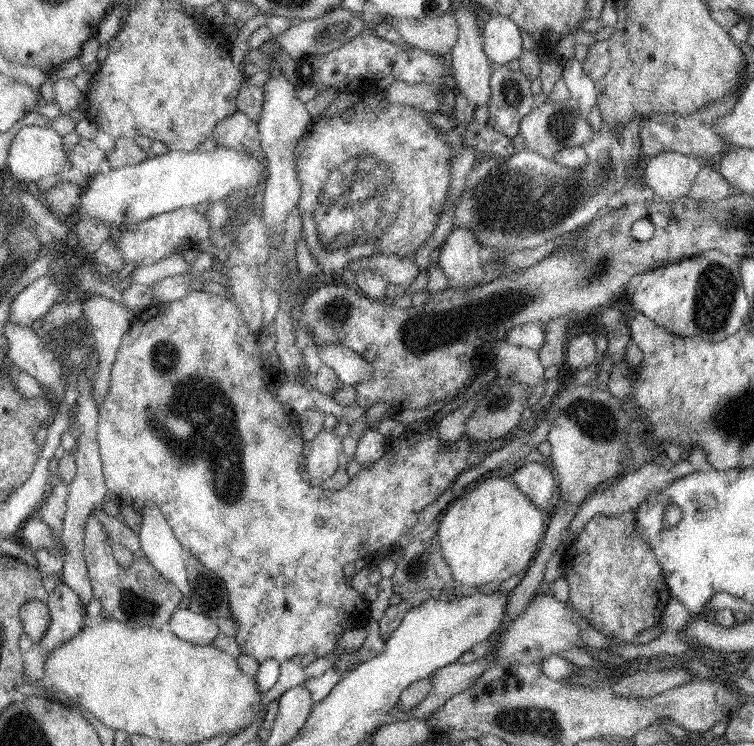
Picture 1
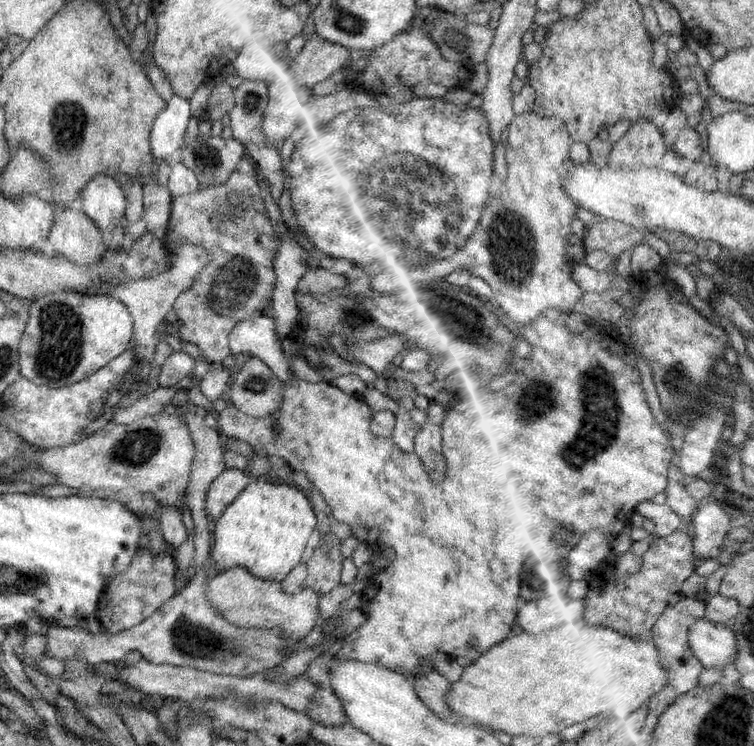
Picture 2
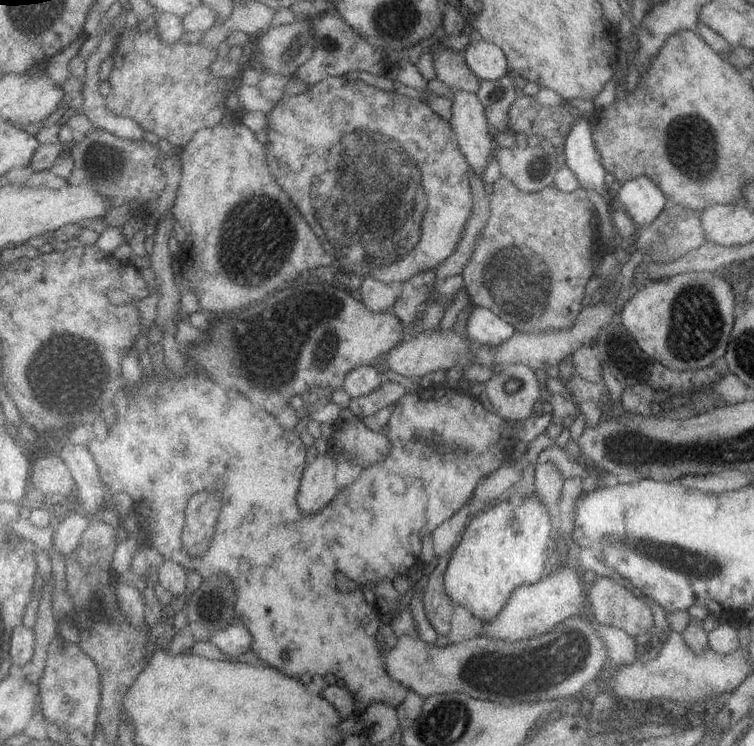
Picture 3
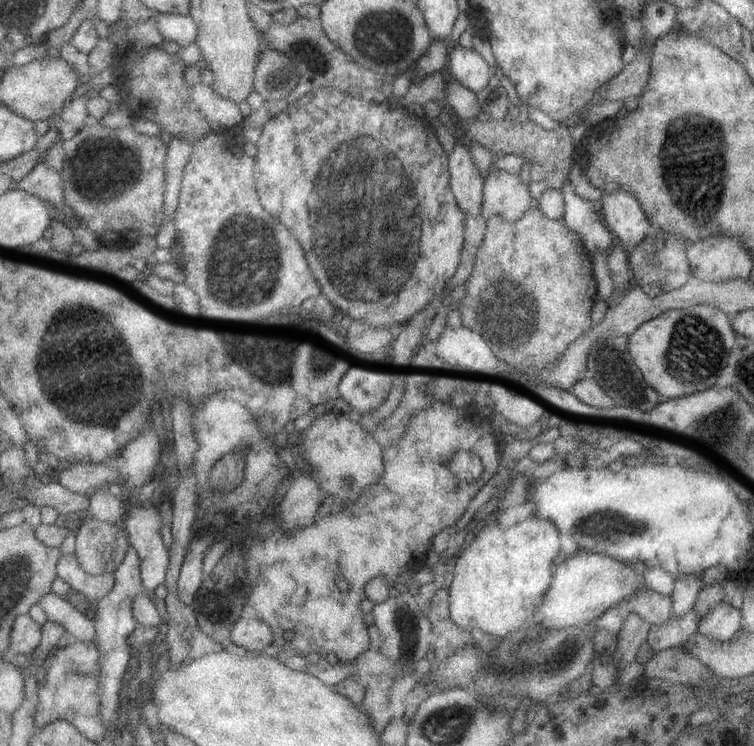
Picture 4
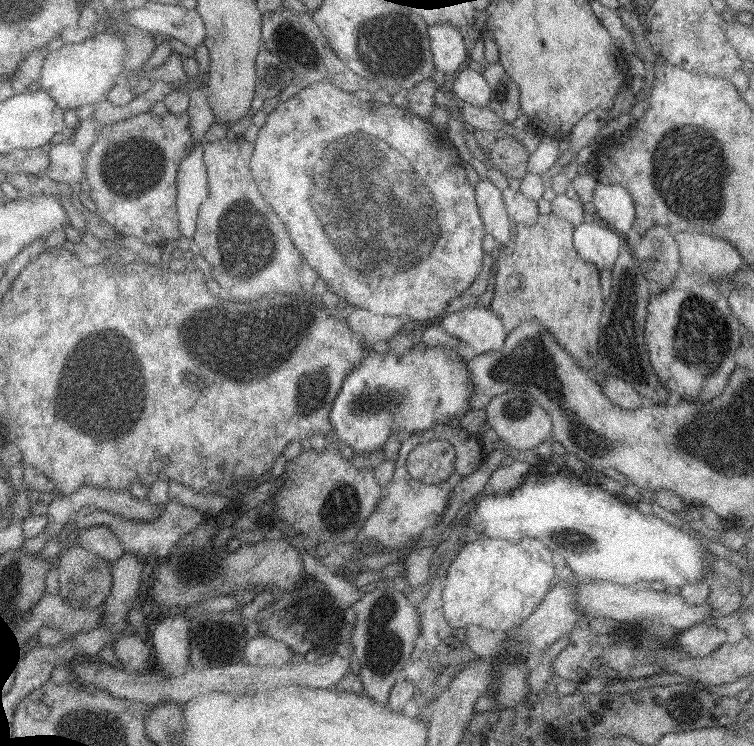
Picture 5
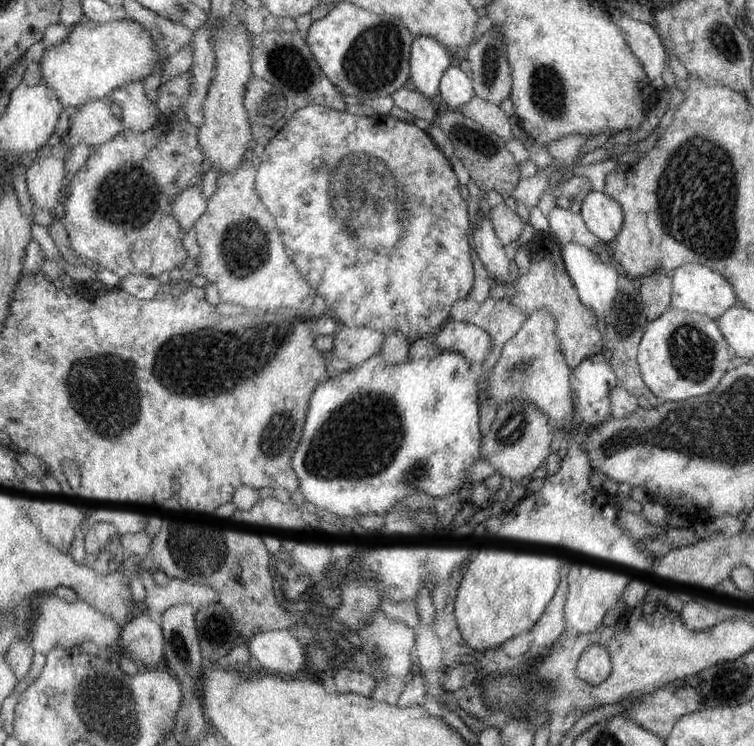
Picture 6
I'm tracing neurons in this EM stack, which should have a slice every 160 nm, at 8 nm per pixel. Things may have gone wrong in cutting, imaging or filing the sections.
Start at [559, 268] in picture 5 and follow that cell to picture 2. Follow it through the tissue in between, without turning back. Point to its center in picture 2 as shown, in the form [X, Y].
[230, 221]

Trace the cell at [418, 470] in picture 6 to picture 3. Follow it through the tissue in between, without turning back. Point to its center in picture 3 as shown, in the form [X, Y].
[365, 379]

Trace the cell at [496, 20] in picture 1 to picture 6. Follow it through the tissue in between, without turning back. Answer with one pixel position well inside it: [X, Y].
[456, 89]

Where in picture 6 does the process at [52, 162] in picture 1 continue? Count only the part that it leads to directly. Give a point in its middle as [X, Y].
[31, 117]

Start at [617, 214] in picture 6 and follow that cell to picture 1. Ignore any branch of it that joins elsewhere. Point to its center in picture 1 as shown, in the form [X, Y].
[669, 176]

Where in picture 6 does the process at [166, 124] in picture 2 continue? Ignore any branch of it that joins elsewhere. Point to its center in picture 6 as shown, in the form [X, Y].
[595, 281]

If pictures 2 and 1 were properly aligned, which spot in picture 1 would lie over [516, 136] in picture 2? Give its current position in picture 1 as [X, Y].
[252, 139]

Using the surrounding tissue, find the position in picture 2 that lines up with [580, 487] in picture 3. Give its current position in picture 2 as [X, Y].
[171, 493]

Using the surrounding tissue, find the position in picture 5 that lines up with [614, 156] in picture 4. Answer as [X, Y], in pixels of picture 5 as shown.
[613, 156]

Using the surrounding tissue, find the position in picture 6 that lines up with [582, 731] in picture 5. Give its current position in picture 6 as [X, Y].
[593, 734]

